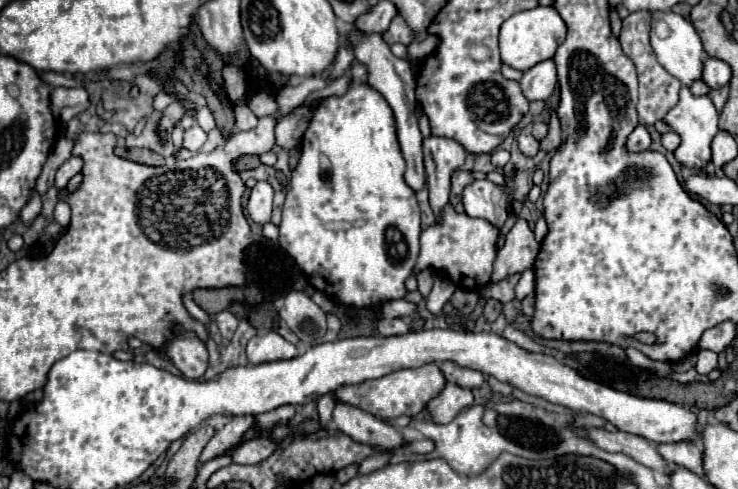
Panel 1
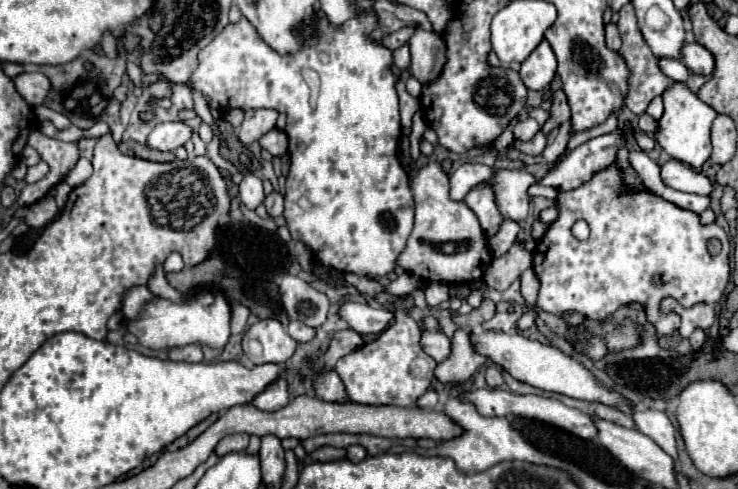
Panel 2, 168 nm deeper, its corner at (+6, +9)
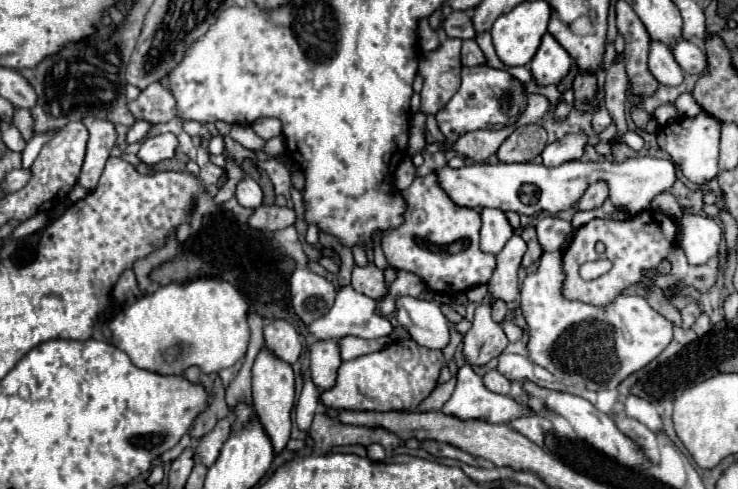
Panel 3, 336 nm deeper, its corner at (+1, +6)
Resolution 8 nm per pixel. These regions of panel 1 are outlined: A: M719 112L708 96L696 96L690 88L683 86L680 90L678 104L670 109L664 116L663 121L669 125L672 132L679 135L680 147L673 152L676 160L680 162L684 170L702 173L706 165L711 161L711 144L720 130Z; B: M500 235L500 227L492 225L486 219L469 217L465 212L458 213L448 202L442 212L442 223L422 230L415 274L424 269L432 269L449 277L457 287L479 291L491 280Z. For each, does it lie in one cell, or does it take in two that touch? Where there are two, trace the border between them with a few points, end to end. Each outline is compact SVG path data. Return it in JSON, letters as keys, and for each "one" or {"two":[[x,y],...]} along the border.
{"A":"one","B":"one"}

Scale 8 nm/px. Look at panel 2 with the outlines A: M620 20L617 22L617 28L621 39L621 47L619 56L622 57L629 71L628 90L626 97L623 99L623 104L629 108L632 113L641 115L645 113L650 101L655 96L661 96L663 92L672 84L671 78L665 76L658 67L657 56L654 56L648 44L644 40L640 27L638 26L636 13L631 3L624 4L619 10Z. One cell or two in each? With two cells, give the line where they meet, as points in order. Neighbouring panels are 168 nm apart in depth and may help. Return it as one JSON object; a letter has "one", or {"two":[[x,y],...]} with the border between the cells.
{"A":"one"}

